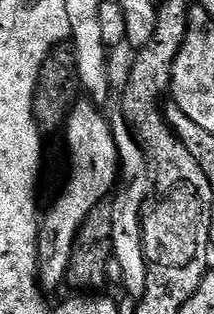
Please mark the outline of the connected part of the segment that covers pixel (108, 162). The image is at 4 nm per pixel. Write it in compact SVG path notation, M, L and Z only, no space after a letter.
M76 102L68 114L66 131L67 151L71 154L71 176L68 177L63 192L56 197L55 204L48 211L42 212L37 241L39 285L47 293L51 293L59 282L62 284L66 280L80 229L92 218L91 210L103 198L106 200L120 181L118 149L108 116L103 111L99 112L91 103Z

